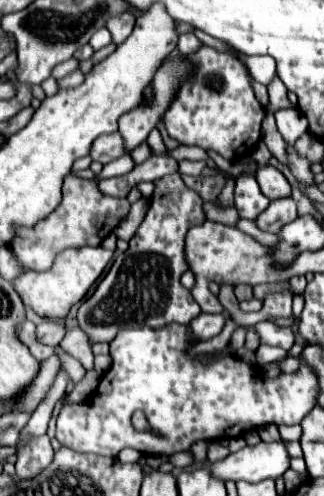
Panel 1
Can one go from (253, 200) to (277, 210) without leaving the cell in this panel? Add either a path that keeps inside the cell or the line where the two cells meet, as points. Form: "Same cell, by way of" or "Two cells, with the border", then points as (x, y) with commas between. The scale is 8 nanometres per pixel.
Two cells, with the border (255, 221), (256, 217), (260, 215), (260, 213), (262, 213), (264, 209), (267, 209), (268, 205), (271, 202)

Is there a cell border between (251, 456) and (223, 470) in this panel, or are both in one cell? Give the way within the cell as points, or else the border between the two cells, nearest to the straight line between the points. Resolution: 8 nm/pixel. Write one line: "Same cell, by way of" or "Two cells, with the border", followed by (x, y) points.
Same cell, by way of (237, 466)

